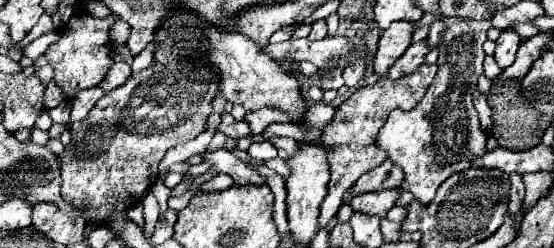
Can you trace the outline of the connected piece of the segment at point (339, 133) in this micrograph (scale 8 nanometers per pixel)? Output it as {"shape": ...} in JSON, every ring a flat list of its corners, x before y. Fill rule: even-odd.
{"shape":[[422,64,418,70,414,70,412,74,404,76,404,78,380,80,374,86,366,86,366,88,352,92,350,98,346,98,336,108,332,122,328,122,322,132,322,140,330,148,328,162,330,162,332,176,328,182,328,194,320,206,320,218,318,218,320,228,326,228,328,222,336,216,336,212,344,204,344,194,350,190,350,186,354,186,354,182,364,172,370,172,372,168,376,168,378,164,382,164,386,160,386,152,382,148,378,148,376,140,378,140,378,132,384,126,388,114,396,108,412,110,424,98,430,82,434,82,436,72,438,72,436,64,434,66]]}

